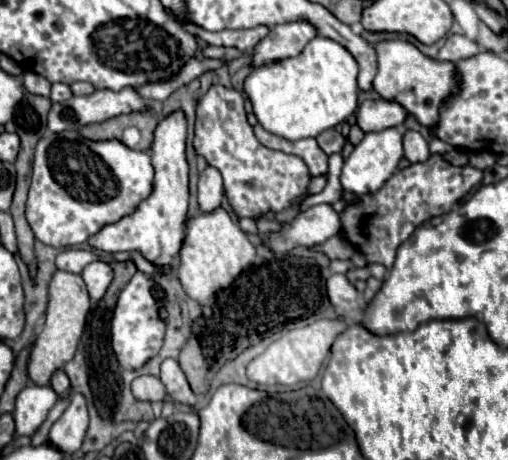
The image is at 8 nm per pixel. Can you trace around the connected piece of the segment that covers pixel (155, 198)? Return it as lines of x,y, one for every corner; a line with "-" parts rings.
179,112
159,122
151,146
151,164
155,168
153,194
145,198
133,214
123,216
113,224
105,224
97,234
89,236
89,246
103,252
141,252
143,258
157,266
161,274
169,274
173,270
187,230
189,168
185,160
185,132
187,124

